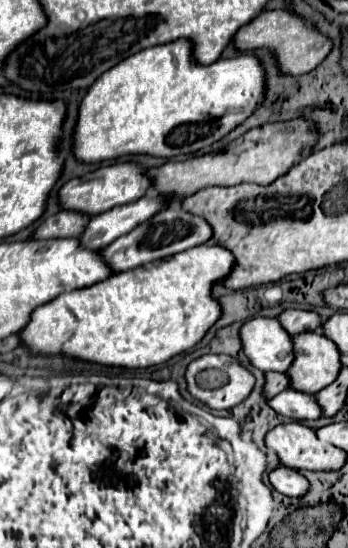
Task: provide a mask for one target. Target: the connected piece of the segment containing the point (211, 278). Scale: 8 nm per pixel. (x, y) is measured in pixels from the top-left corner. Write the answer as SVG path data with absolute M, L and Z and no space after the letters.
M204 244L190 248L166 260L156 260L134 270L118 272L110 280L98 282L90 288L64 292L58 300L44 304L34 312L30 324L20 332L22 342L36 354L66 354L72 358L120 366L120 368L150 368L164 364L166 360L194 348L206 332L222 318L222 306L212 296L212 288L218 280L226 278L236 266L236 258L230 250L218 244Z

